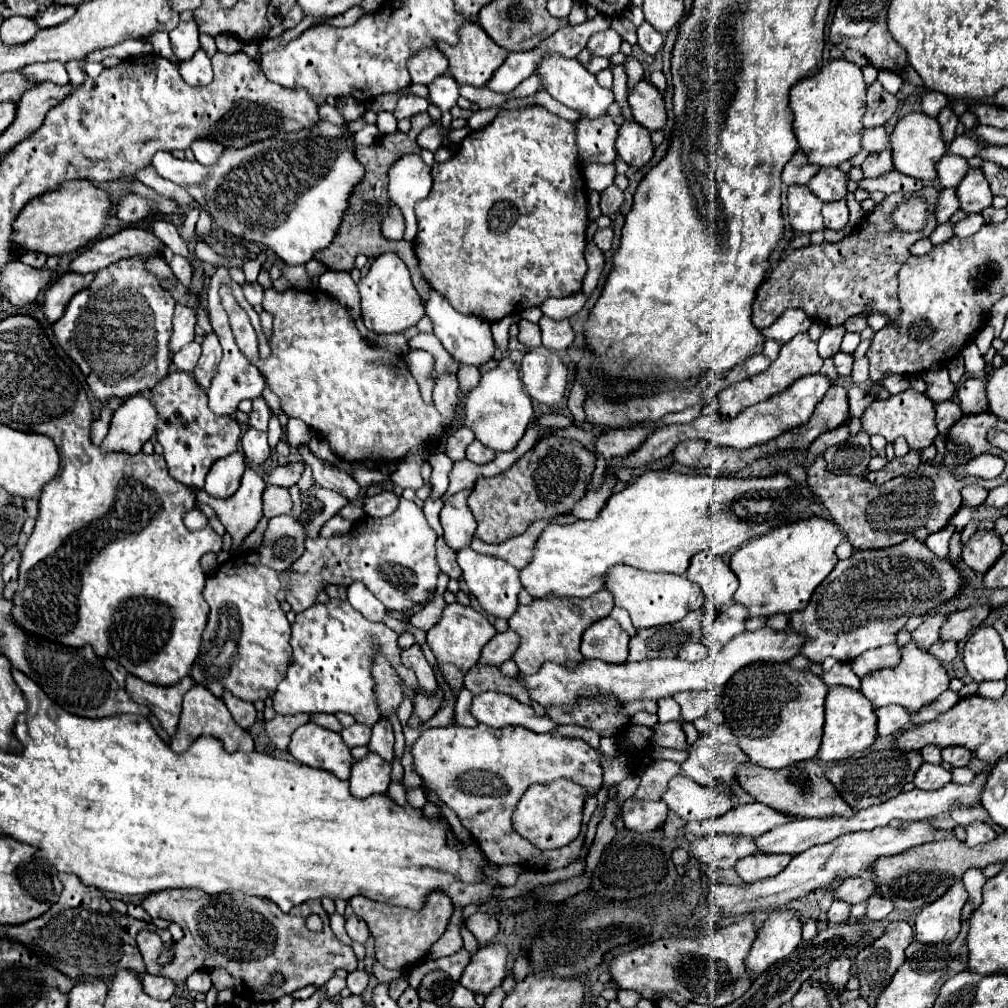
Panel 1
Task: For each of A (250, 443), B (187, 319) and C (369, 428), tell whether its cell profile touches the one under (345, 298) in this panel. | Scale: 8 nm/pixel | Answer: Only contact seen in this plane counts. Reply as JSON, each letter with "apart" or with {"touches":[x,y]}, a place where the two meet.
{"A":"apart","B":"apart","C":{"touches":[338,301]}}

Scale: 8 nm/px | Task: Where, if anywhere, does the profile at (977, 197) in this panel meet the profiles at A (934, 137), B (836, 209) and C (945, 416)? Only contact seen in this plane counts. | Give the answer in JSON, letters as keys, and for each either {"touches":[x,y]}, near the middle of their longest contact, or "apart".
{"A":"apart","B":"apart","C":"apart"}

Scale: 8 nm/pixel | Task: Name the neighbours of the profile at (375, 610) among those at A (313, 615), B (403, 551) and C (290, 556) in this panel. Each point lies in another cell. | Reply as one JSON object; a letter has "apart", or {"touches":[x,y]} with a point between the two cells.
{"A":{"touches":[360,612]},"B":{"touches":[370,591]},"C":"apart"}

